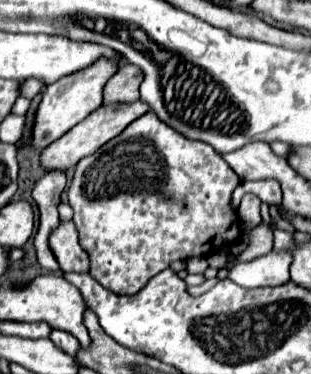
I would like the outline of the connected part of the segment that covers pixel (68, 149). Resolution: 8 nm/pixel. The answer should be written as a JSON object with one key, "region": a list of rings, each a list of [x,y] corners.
{"region":[[[138,100],[132,104],[110,104],[110,106],[100,106],[94,114],[90,114],[86,120],[82,120],[76,128],[72,128],[70,132],[66,132],[62,138],[58,138],[56,142],[52,142],[48,148],[42,150],[40,154],[40,164],[44,170],[52,172],[52,170],[70,170],[72,166],[76,166],[84,156],[94,154],[98,148],[102,148],[106,142],[110,142],[112,138],[116,138],[130,122],[134,122],[138,116],[142,116],[144,112],[148,112],[150,108]]]}

